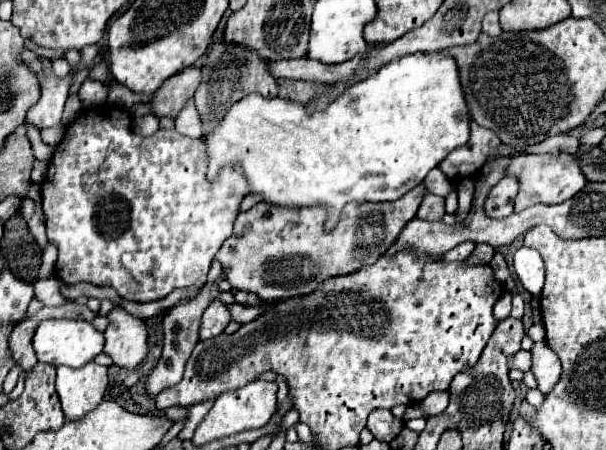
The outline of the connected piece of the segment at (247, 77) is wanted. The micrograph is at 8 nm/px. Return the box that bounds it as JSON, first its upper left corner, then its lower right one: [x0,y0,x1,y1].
[195,41,277,121]

